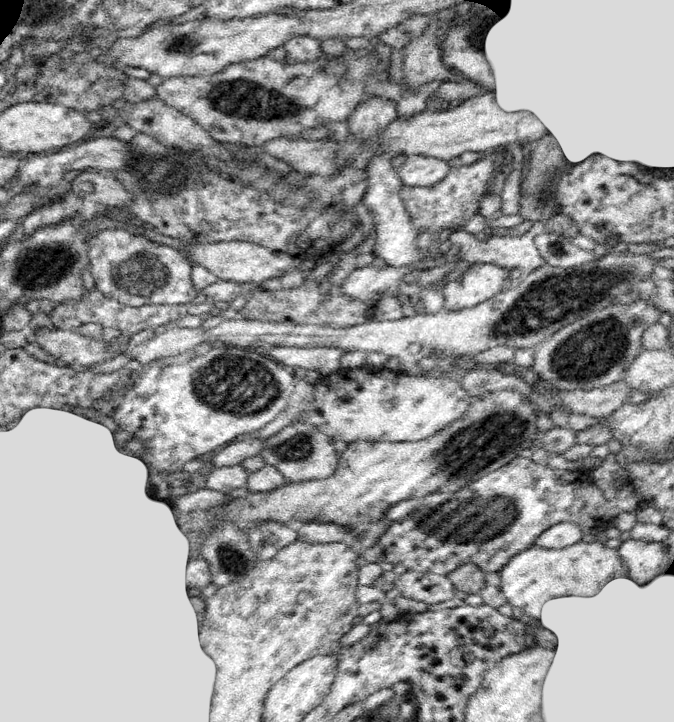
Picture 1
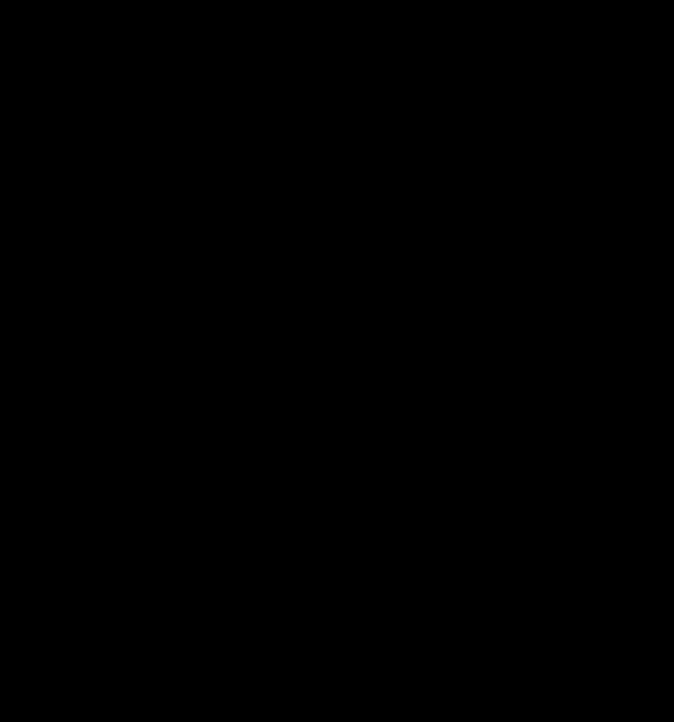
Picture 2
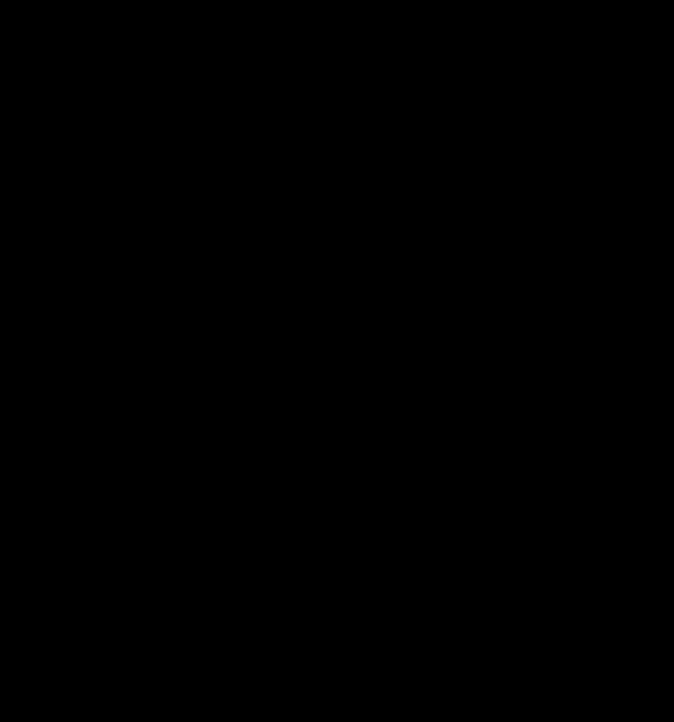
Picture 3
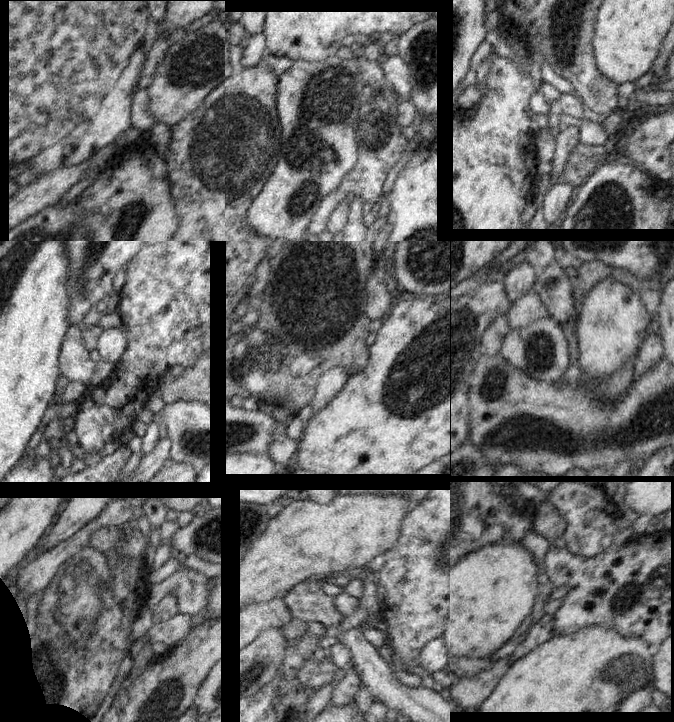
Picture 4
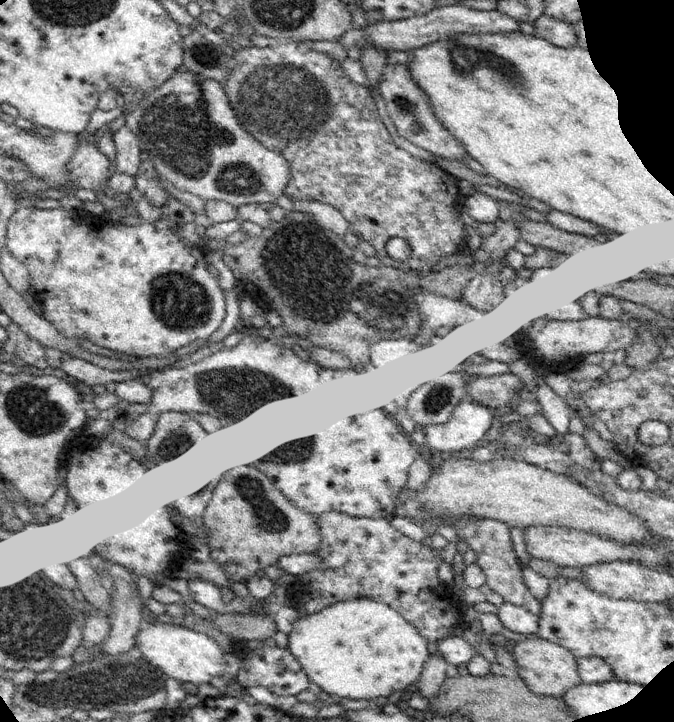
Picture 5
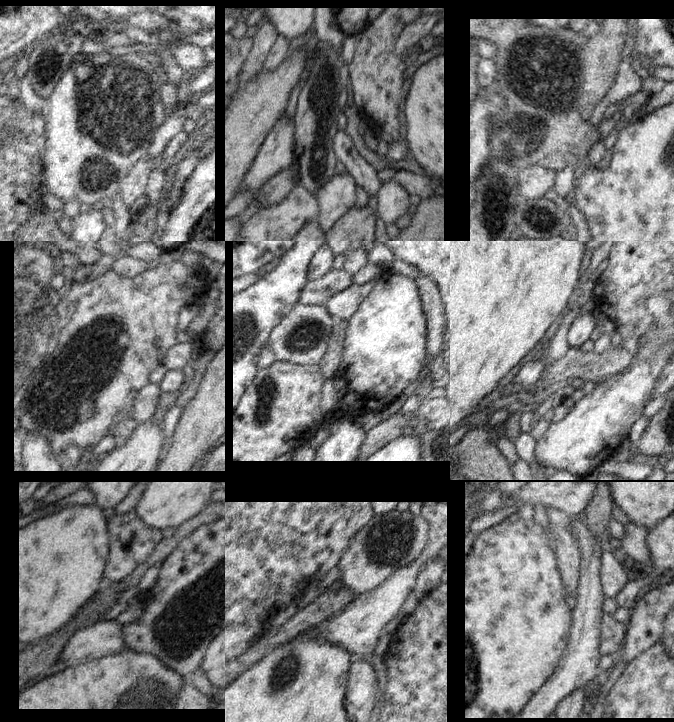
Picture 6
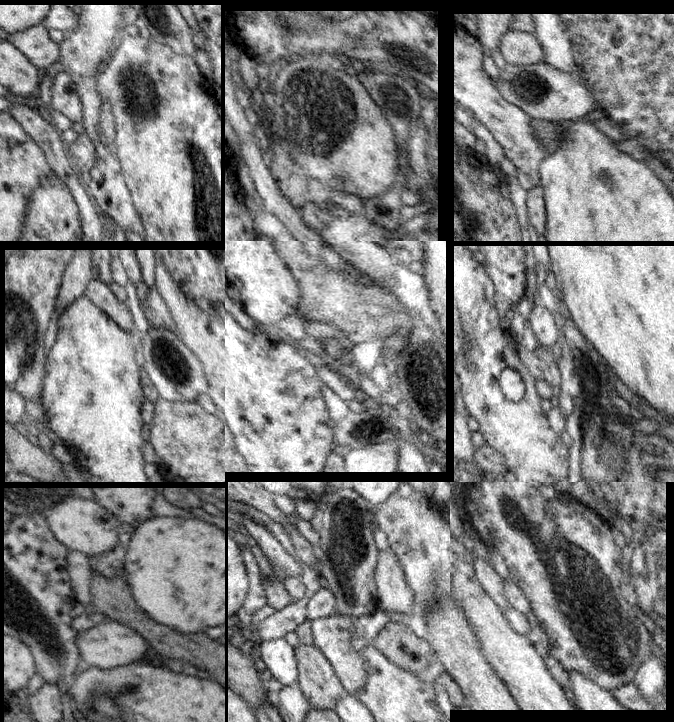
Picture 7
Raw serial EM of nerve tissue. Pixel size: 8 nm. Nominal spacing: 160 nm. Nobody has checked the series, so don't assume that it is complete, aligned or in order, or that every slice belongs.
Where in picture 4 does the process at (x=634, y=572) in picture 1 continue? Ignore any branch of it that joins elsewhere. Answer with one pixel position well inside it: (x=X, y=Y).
(x=470, y=692)

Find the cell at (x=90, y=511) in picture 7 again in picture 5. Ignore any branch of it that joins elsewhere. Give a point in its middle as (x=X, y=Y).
(x=179, y=654)

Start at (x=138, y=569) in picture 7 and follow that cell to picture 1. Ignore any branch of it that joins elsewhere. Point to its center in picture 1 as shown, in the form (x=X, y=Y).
(x=577, y=585)

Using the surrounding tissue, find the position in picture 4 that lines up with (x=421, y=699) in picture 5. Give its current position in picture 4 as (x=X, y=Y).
(x=465, y=669)

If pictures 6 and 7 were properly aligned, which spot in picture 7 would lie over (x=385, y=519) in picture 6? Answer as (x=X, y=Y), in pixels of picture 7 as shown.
(x=525, y=65)

